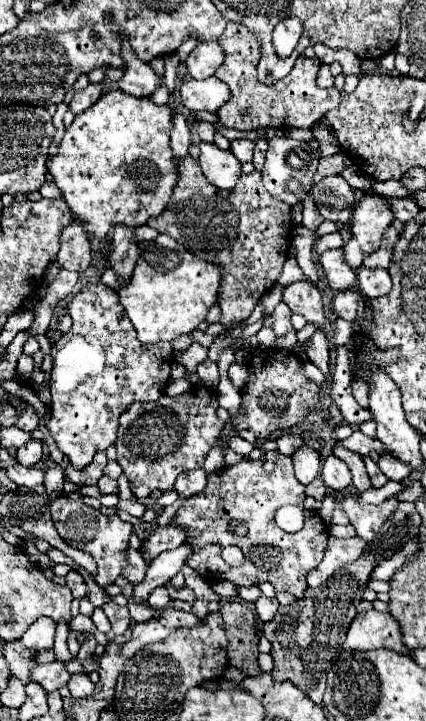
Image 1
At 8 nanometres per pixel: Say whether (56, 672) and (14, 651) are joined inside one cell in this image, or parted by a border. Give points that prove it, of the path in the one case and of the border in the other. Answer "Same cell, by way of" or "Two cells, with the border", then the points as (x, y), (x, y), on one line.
Two cells, with the border (29, 682), (30, 669), (34, 665), (46, 664), (48, 661), (54, 659)

